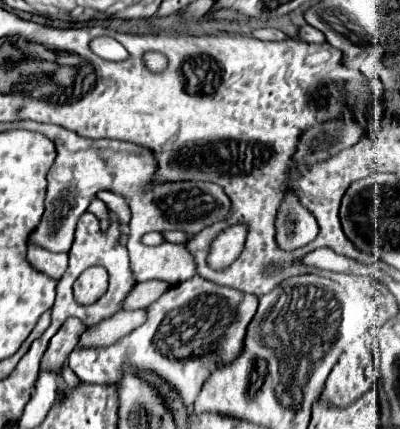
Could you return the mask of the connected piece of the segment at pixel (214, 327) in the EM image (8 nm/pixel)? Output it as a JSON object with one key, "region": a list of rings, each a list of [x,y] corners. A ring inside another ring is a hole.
{"region":[[[196,275],[184,283],[170,287],[156,303],[148,307],[148,321],[118,343],[106,349],[80,349],[70,353],[68,365],[84,383],[116,383],[124,365],[132,365],[140,373],[156,373],[172,383],[184,403],[192,407],[210,373],[220,367],[222,355],[226,363],[234,361],[244,347],[246,329],[256,313],[258,297],[240,293],[234,287],[218,285]]]}

